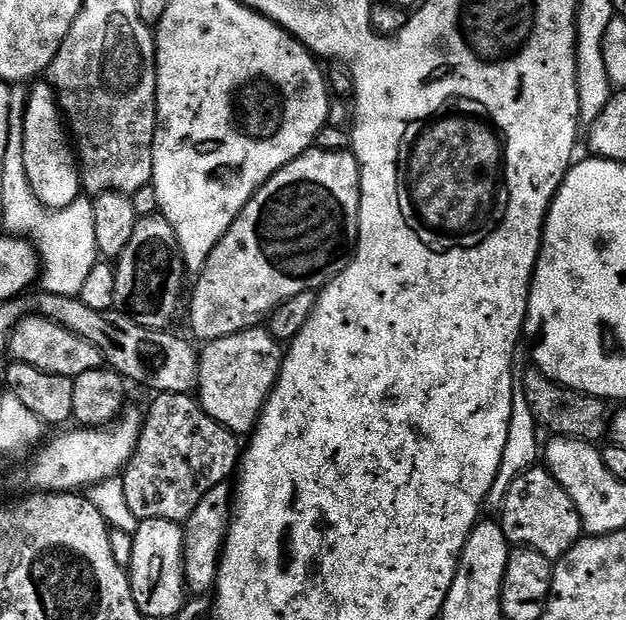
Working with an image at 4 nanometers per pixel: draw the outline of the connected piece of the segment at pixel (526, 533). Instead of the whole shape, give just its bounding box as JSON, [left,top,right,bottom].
[497,467,584,563]

